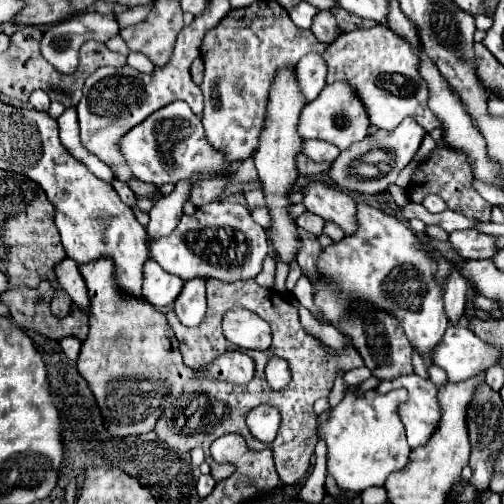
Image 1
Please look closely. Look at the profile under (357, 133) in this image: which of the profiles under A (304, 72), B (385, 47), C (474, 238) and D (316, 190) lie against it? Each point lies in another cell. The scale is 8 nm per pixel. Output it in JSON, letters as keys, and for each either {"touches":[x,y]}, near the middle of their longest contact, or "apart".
{"A":{"touches":[318,95]},"B":{"touches":[356,96]},"C":"apart","D":"apart"}

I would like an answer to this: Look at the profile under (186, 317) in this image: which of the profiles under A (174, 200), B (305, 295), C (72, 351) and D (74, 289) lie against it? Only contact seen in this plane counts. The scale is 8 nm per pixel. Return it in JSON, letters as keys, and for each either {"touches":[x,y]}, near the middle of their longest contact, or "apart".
{"A":"apart","B":"apart","C":"apart","D":"apart"}

